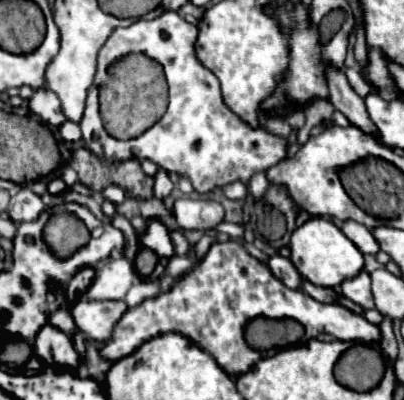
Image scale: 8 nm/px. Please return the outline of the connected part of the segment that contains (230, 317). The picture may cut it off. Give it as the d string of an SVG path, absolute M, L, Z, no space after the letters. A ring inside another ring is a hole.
M229 239L225 243L213 243L201 263L177 279L167 293L125 311L125 315L115 323L111 339L99 349L99 355L101 359L115 363L157 335L179 333L213 355L219 367L231 377L239 377L263 359L261 351L249 351L241 339L245 323L257 315L271 319L297 319L305 328L306 342L321 333L331 333L341 341L363 343L379 341L381 337L377 325L369 323L363 315L355 315L337 303L319 303L299 289L285 287L273 277L265 263L257 261L243 249L243 245Z

